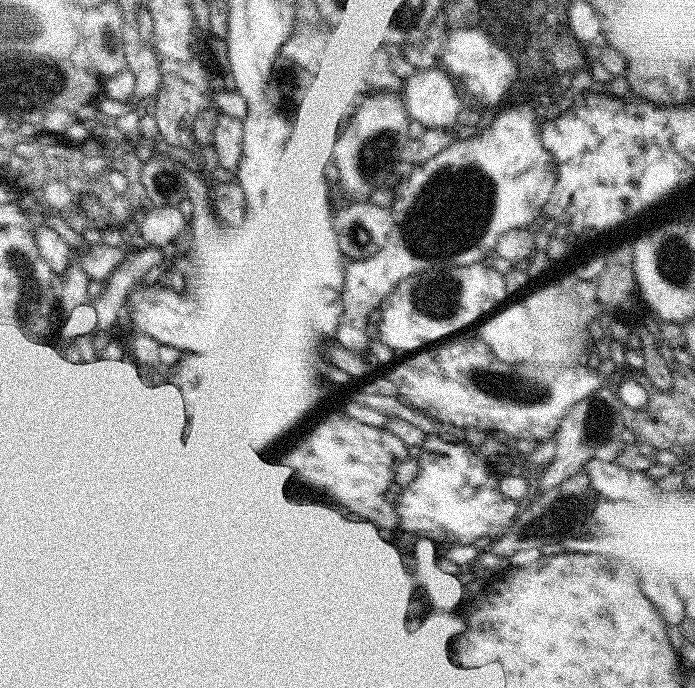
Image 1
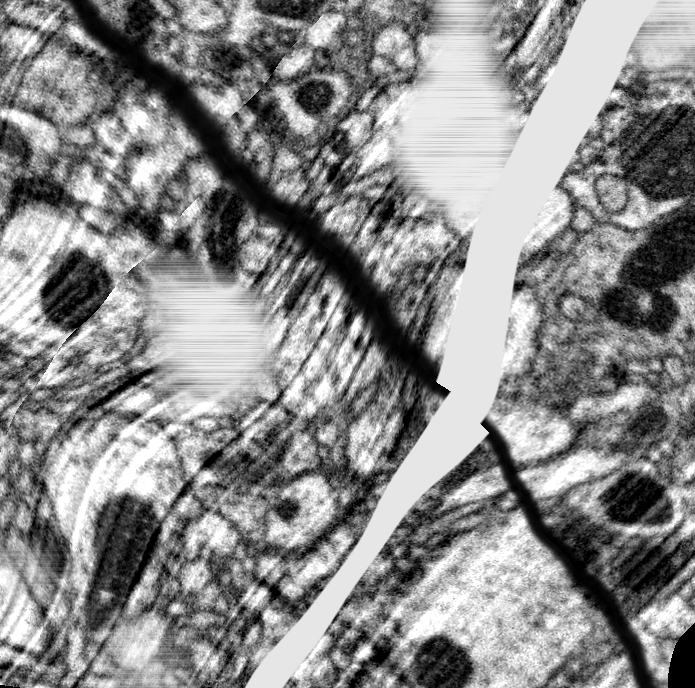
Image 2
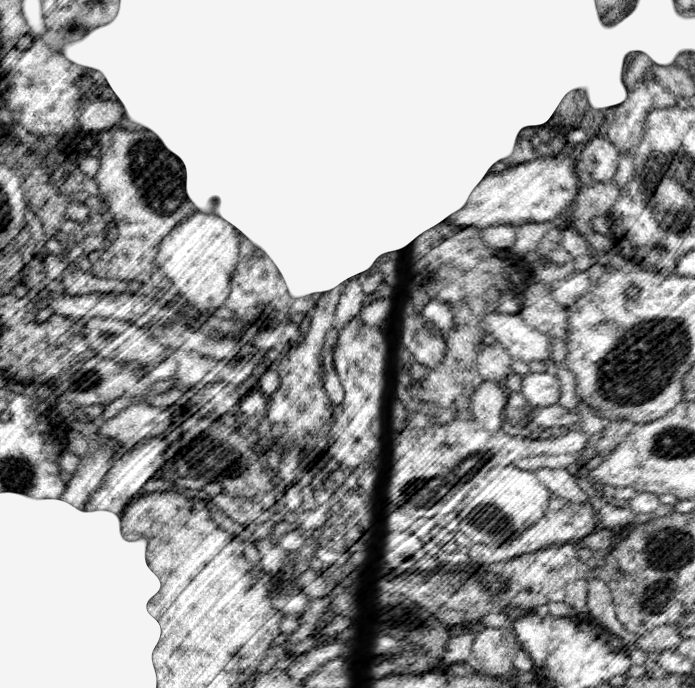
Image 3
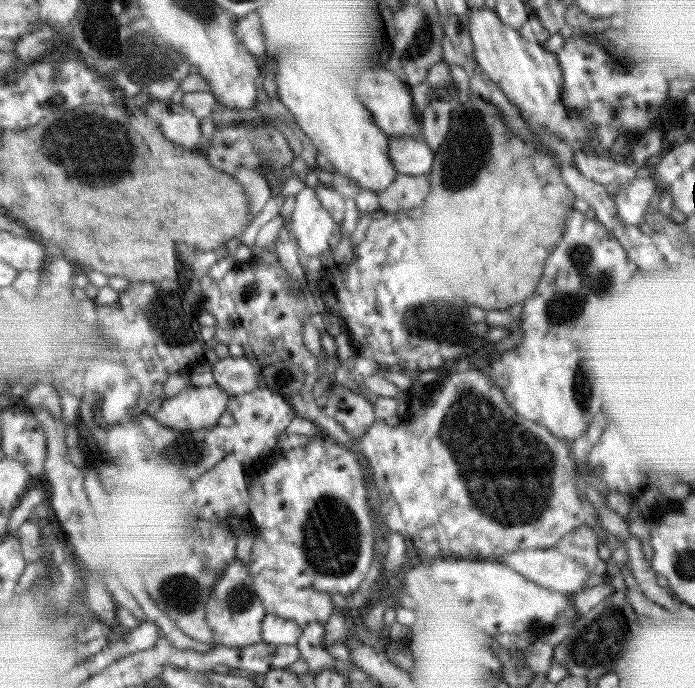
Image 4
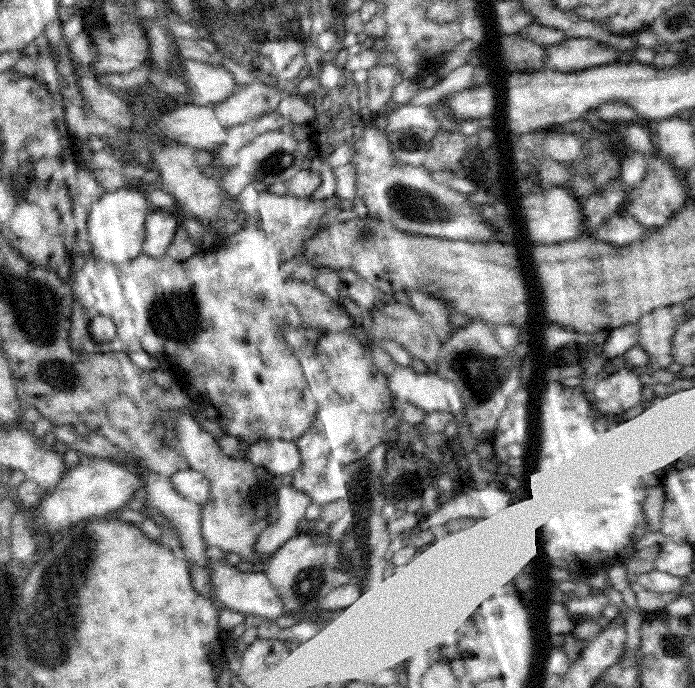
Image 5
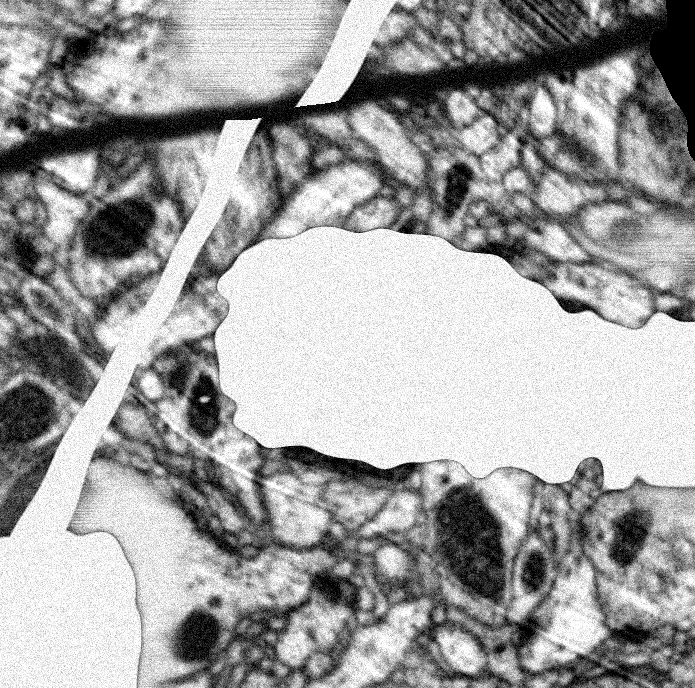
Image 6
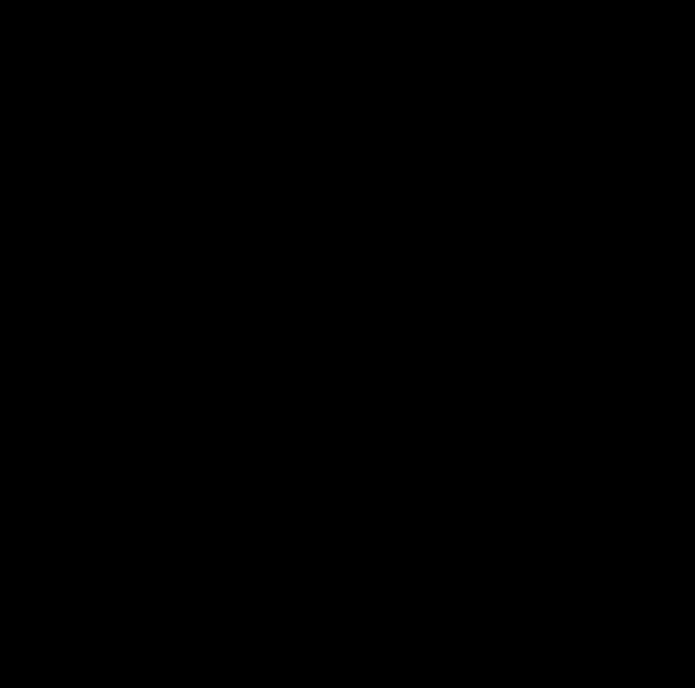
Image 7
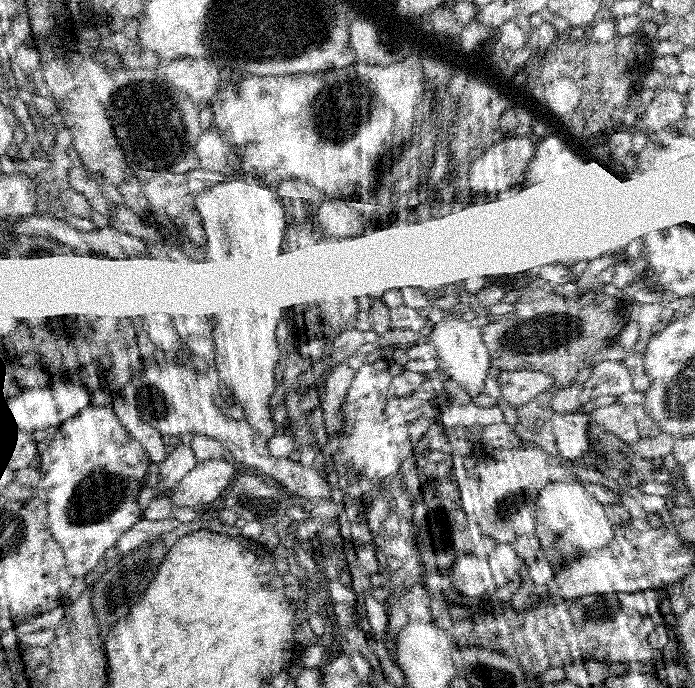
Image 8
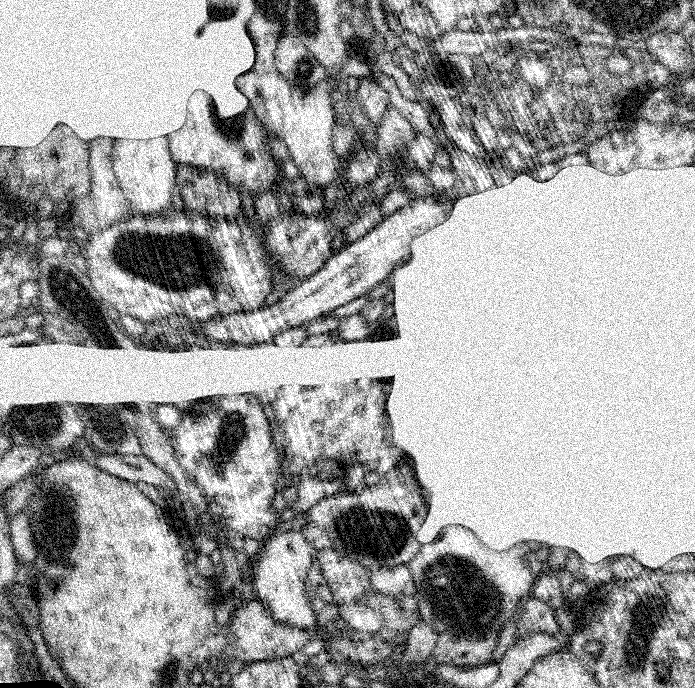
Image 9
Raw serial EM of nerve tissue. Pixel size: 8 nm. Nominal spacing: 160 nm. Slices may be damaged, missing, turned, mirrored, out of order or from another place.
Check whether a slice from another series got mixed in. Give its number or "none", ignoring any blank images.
4

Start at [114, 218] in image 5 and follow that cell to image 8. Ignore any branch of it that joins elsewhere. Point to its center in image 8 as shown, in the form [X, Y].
[246, 223]

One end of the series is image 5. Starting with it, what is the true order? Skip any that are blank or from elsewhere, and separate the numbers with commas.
5, 2, 6, 9, 1, 3, 8

